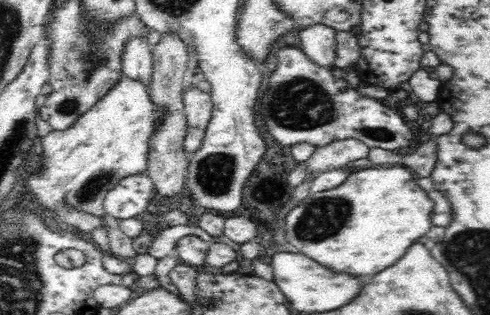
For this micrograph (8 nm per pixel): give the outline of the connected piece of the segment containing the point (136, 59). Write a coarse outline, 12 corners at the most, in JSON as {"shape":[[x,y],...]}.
{"shape":[[131,38],[122,53],[125,77],[148,87],[152,46]]}

